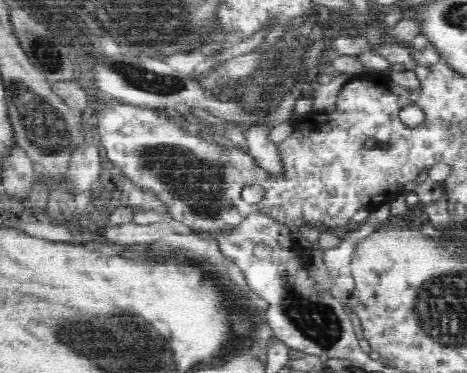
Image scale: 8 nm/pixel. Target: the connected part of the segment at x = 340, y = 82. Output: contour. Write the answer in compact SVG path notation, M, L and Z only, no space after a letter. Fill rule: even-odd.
M319 74L316 80L310 83L315 90L313 109L318 110L318 113L321 114L333 113L336 109L339 92L347 80L349 80L347 75Z

